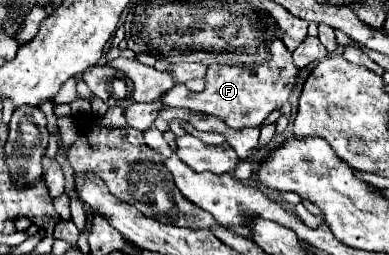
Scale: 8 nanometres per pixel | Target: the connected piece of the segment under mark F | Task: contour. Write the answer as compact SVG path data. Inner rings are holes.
M275 40L269 48L269 58L261 66L211 64L207 69L205 76L207 86L203 92L197 94L187 90L185 84L177 84L163 96L163 102L167 106L179 106L189 110L199 110L203 114L213 114L231 128L261 126L263 120L273 110L281 110L281 106L289 100L297 76L299 76L299 68L295 68L291 52L285 48L281 40Z

